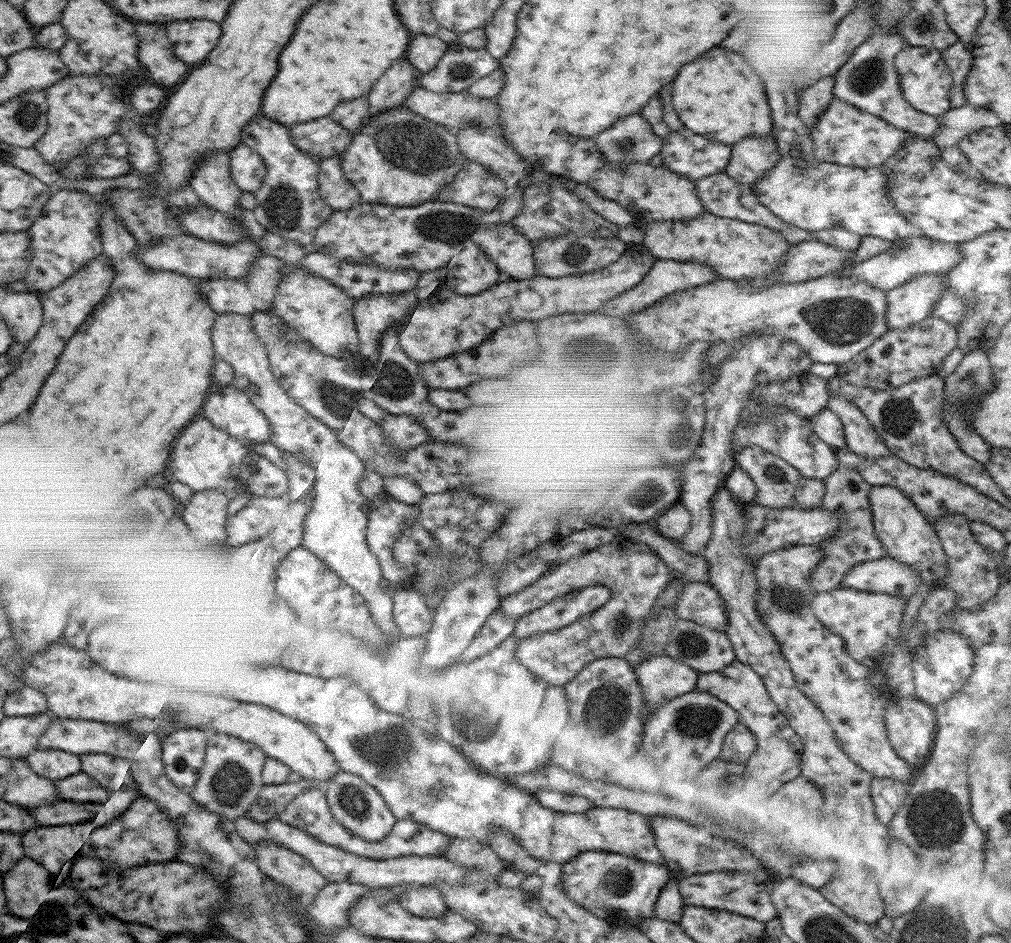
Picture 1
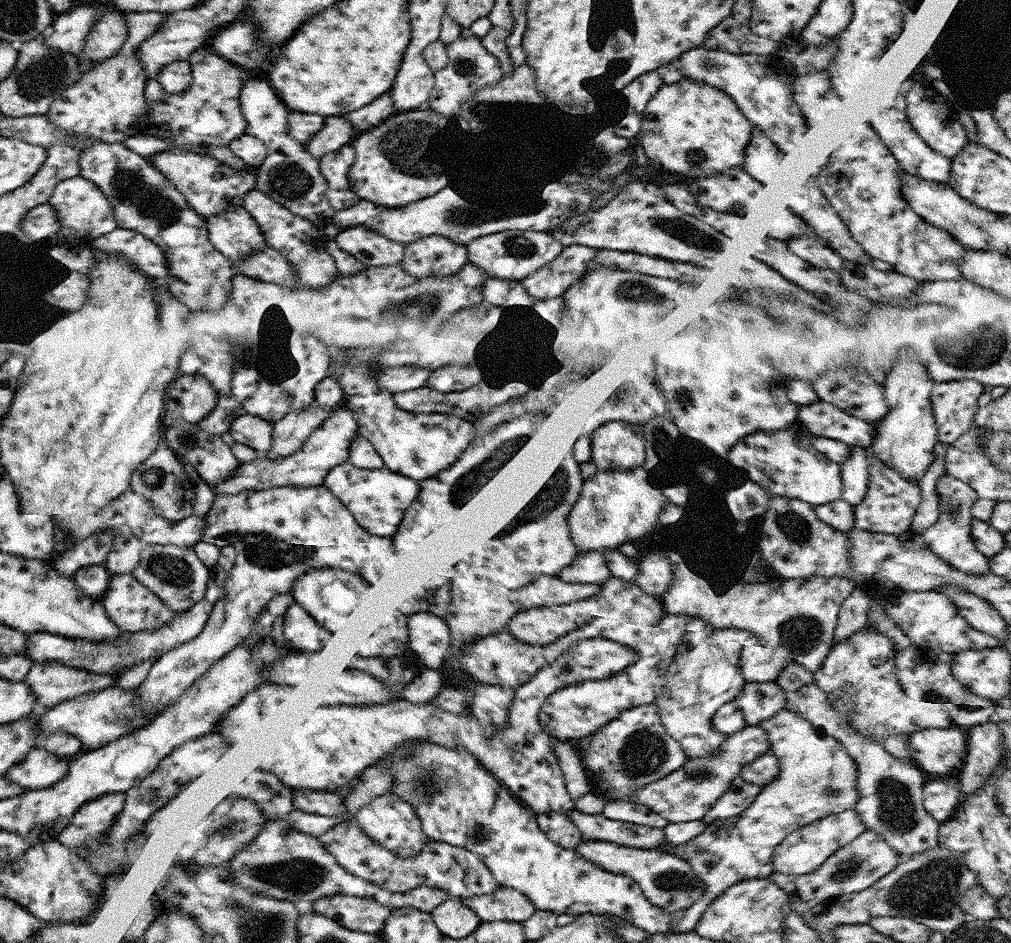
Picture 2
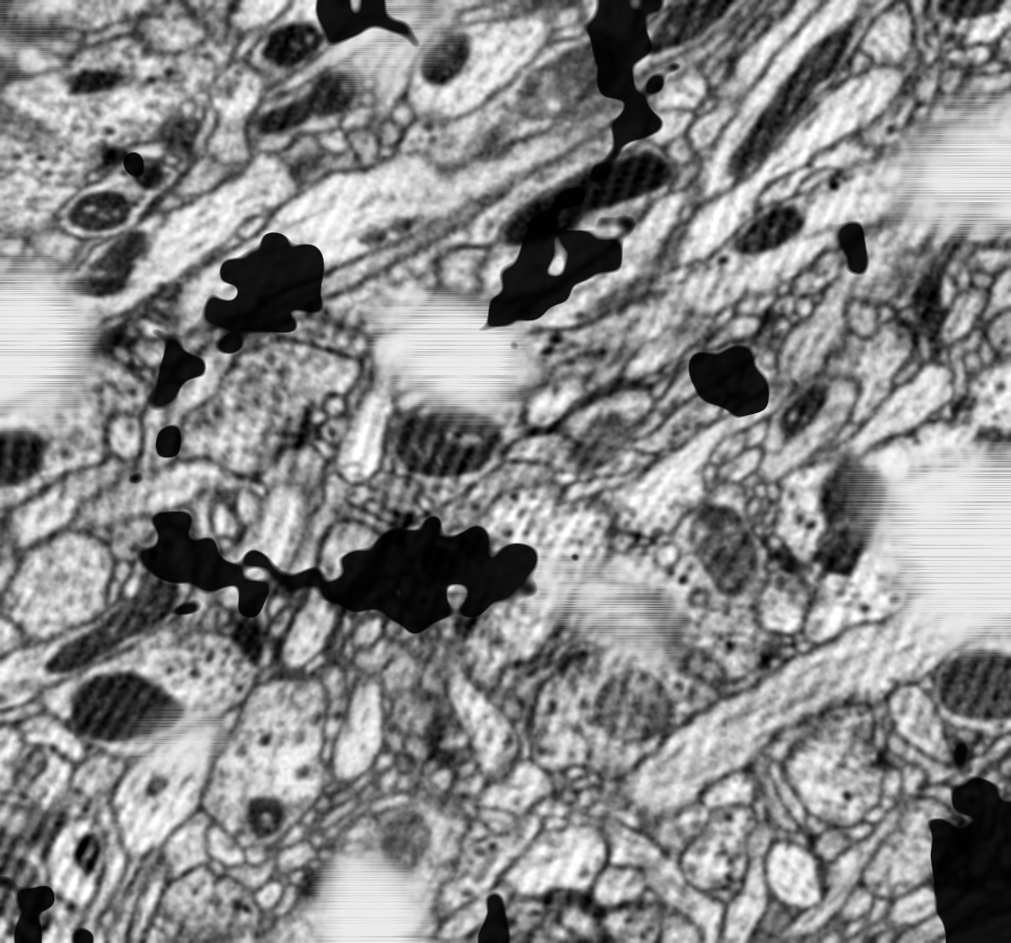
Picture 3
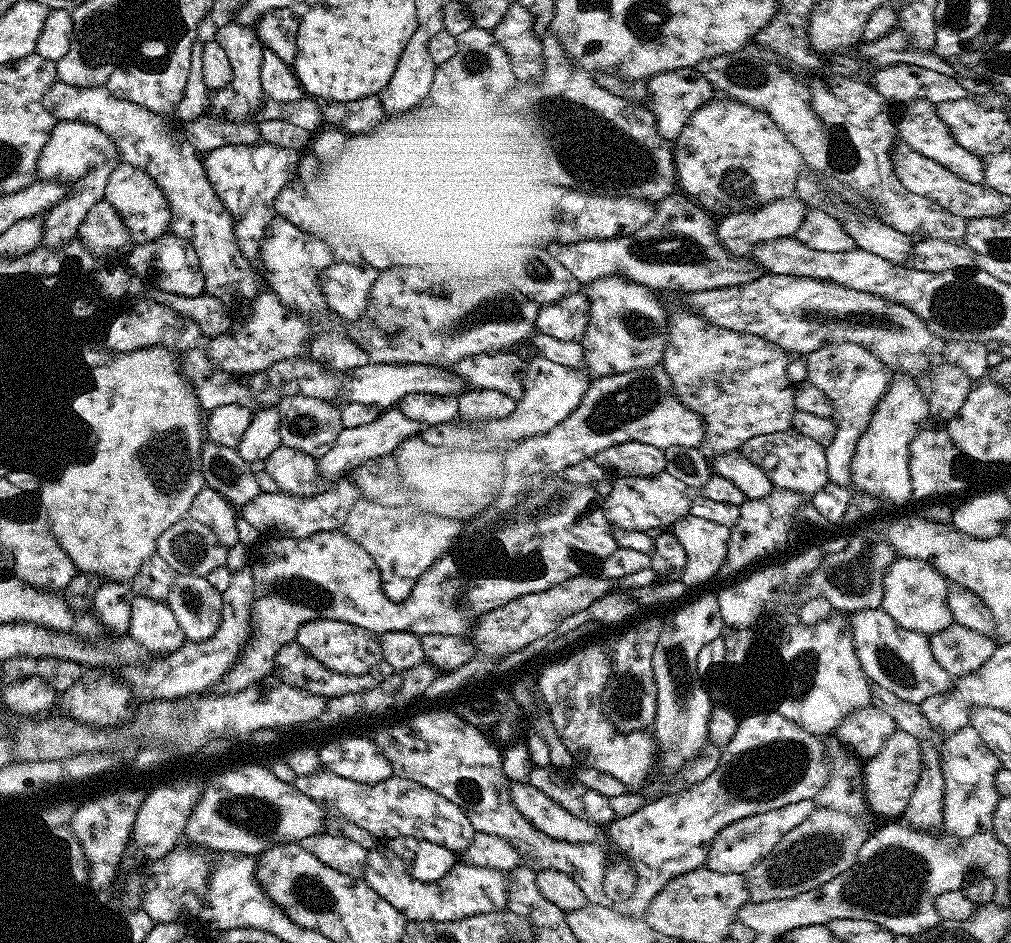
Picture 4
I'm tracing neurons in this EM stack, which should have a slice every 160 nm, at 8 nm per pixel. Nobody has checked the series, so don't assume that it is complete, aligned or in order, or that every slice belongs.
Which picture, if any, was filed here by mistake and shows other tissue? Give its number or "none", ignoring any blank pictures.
3

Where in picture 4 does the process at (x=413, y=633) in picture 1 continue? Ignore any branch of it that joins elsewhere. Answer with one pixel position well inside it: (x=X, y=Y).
(x=403, y=651)

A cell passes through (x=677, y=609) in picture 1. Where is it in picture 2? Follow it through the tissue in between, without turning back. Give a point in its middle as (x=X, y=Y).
(x=765, y=655)

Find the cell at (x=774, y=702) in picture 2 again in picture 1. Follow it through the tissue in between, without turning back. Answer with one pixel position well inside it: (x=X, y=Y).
(x=707, y=651)

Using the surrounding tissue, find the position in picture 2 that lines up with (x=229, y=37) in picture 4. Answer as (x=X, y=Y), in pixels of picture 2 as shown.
(x=198, y=56)

